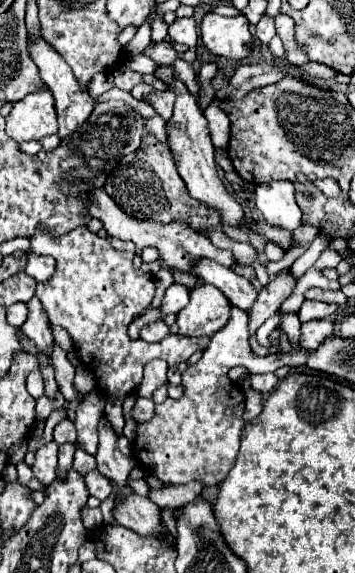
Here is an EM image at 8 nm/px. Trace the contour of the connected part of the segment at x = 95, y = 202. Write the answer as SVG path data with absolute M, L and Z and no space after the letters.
M98 188L98 190L92 190L86 198L86 208L90 212L92 218L98 218L102 220L104 224L104 230L110 234L110 236L116 236L120 240L130 240L136 244L138 250L144 250L148 246L154 246L158 248L160 252L160 258L162 262L168 266L168 268L178 268L182 272L190 272L190 264L194 262L194 258L200 258L200 256L206 256L206 258L214 258L218 264L224 264L224 266L234 266L234 256L230 250L220 250L216 248L206 236L194 232L188 224L184 222L170 222L170 224L160 224L160 222L154 222L154 220L136 220L136 218L130 218L108 194L104 188Z

